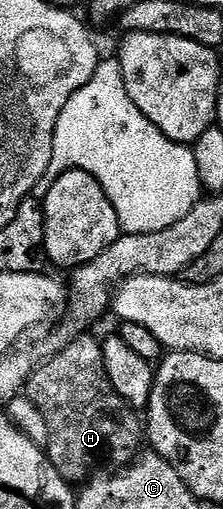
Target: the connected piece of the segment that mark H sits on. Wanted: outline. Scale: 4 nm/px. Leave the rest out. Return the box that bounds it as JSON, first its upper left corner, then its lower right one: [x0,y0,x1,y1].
[26,334,141,481]

